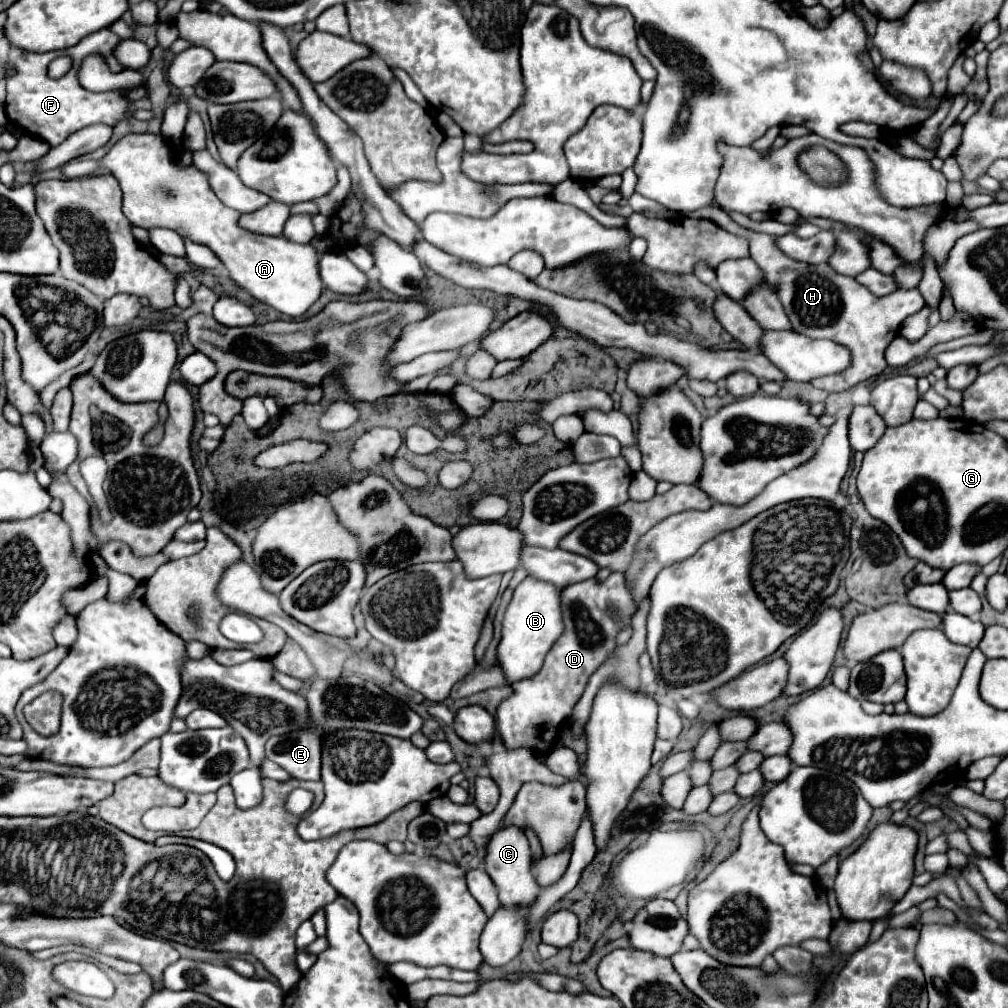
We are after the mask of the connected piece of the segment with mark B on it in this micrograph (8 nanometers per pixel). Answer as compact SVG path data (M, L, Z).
M531 575L525 577L519 583L519 587L513 591L513 599L507 605L507 611L503 617L503 637L497 649L499 663L509 683L537 673L545 661L545 655L549 653L557 637L561 637L561 633L563 633L563 619L561 619L559 589Z

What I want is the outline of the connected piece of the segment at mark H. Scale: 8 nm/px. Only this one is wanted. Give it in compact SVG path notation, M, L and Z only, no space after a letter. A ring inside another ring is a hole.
M717 205L697 209L693 213L687 213L687 217L709 219L733 235L747 237L751 241L751 259L761 267L765 281L775 287L775 293L777 293L779 301L783 303L783 309L791 321L793 331L797 331L805 337L811 337L811 339L829 339L829 341L841 343L853 353L853 365L849 365L849 369L845 369L845 373L837 373L833 377L819 377L817 381L811 381L811 385L815 385L819 389L845 391L861 381L867 381L867 379L883 373L883 369L885 369L883 353L885 353L887 345L895 339L901 323L909 315L923 309L923 297L921 297L919 289L909 289L909 291L901 289L891 295L877 297L863 285L857 285L857 281L853 277L835 273L827 263L809 265L809 263L799 263L799 261L787 257L785 253L781 253L775 247L775 237L739 227Z

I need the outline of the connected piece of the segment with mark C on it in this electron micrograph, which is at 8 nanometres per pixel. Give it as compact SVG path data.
M501 827L487 843L483 867L489 873L489 877L493 879L493 883L497 885L499 901L503 907L529 907L537 899L541 887L537 885L537 881L531 873L533 855L531 855L529 841L527 841L525 833L521 833L521 829Z

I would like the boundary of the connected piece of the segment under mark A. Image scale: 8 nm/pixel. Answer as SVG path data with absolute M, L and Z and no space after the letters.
M129 133L123 139L119 139L111 151L105 155L103 165L113 173L113 177L119 181L121 191L123 191L123 213L125 217L135 225L143 229L155 229L155 227L165 227L181 233L185 239L207 245L227 267L231 279L247 289L257 301L267 303L275 307L277 311L291 315L291 317L301 317L321 295L323 283L319 279L319 255L311 245L299 245L289 241L287 237L261 237L255 233L249 233L247 229L241 229L237 225L241 213L235 209L227 209L219 197L213 193L209 179L201 169L195 165L181 167L179 165L179 153L173 153L169 143L161 135L151 135L151 133Z

